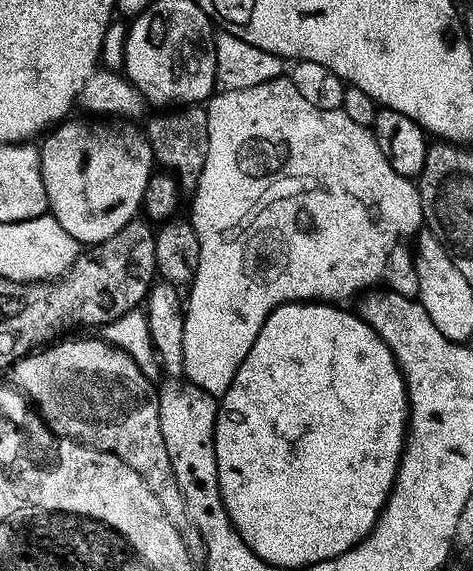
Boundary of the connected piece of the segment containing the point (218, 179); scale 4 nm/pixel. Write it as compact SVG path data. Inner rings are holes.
M220 32L216 36L215 79L227 90L216 92L205 105L213 143L217 139L217 145L229 145L225 141L229 133L243 135L245 139L285 139L291 149L289 169L297 171L299 165L319 165L313 177L319 177L325 185L307 181L303 173L299 173L295 185L275 185L275 177L259 177L255 181L255 177L243 177L243 173L201 171L189 214L201 243L201 259L195 268L195 280L189 286L191 294L185 297L183 373L190 384L214 395L227 392L265 319L278 305L294 301L343 303L346 297L354 298L376 287L406 297L415 297L419 291L413 256L413 242L424 224L418 184L393 171L370 128L347 118L342 109L313 107L284 73L284 58L276 53L261 51L261 47L253 47L229 33Z

